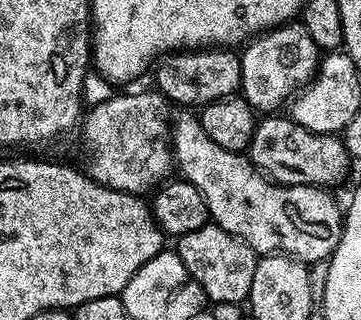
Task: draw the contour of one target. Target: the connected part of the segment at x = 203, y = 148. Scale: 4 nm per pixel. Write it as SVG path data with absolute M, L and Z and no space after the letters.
M182 108L173 115L169 145L177 173L204 196L213 225L242 238L259 255L281 252L299 262L324 262L342 235L344 210L329 189L320 186L281 186L255 168L245 153L220 148L208 140L199 115Z

